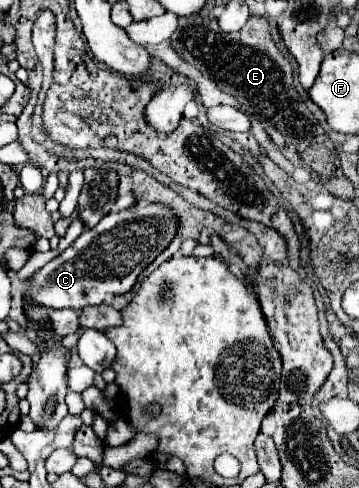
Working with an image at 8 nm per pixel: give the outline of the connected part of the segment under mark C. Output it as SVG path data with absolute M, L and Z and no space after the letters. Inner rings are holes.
M147 203L147 205L133 205L123 211L107 213L95 227L85 229L79 239L67 247L61 255L57 255L53 261L49 261L43 269L39 269L29 281L25 297L31 301L37 301L39 305L45 305L49 309L83 309L87 305L101 305L107 295L125 295L135 285L137 277L143 273L143 269L157 259L159 253L167 249L167 245L173 241L175 233L179 229L179 217L169 205L161 203Z

